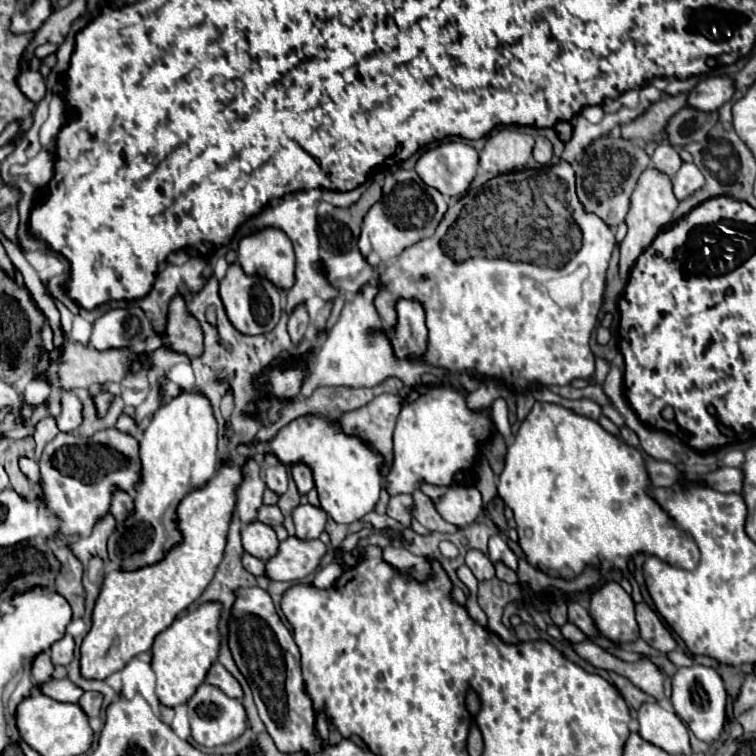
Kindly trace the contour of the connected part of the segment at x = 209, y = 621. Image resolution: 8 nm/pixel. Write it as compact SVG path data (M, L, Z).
M201 604L197 610L179 616L167 630L163 630L153 642L153 658L151 670L157 676L155 696L159 704L175 708L181 702L187 702L189 696L197 690L199 684L205 682L207 670L217 660L219 654L219 634L217 634L217 620L219 620L221 606L219 604Z

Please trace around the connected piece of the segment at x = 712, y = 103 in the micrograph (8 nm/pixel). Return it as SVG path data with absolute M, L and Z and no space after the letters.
M711 76L701 80L691 92L687 92L687 106L701 112L713 112L721 104L725 104L725 100L733 96L733 92L735 88L731 78Z

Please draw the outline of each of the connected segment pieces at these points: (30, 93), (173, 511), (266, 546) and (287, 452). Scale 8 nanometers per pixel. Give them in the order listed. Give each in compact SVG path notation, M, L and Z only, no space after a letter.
M29 70L29 72L23 72L19 78L17 78L17 86L19 90L33 102L33 104L39 104L43 98L45 98L45 78L37 72L37 70Z
M183 392L169 404L161 406L139 438L139 458L141 480L135 486L135 508L123 522L123 534L119 540L119 570L125 572L161 562L173 546L183 542L183 534L177 522L177 506L191 490L205 486L217 472L217 422L209 400L199 392Z
M257 520L251 524L245 524L241 528L241 540L243 540L245 552L249 552L261 560L267 560L269 556L273 556L273 552L277 552L277 544L279 544L273 528L263 522L257 522Z
M303 416L293 420L289 426L281 428L279 434L273 438L271 444L257 444L257 446L239 446L237 454L243 460L257 452L273 452L283 464L305 462L313 468L315 488L319 492L319 502L325 512L341 524L351 524L371 512L379 500L381 490L381 456L377 452L365 448L361 440L355 436L345 436L339 424L331 418L317 418L317 416Z

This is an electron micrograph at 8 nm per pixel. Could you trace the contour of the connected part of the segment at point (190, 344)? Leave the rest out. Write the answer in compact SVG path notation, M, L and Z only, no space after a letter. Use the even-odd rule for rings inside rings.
M181 294L173 296L167 314L163 346L187 358L199 358L203 354L203 328L197 318L187 310L187 302Z

